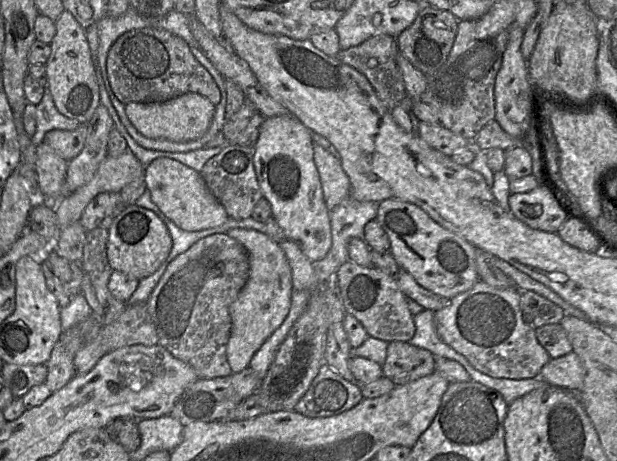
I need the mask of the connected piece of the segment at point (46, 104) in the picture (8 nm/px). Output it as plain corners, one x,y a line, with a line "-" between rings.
48,90
45,91
36,109
36,132
31,137
35,145
42,143
45,134
50,130
75,130
80,126
80,122
62,115
57,110
52,95

